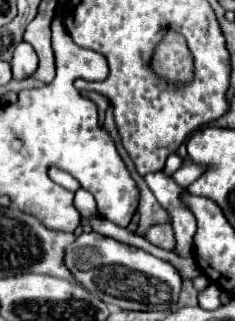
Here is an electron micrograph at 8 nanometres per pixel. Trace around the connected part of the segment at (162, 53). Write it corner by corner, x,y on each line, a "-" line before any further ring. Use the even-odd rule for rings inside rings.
165,33
153,55
153,71
169,81
191,81
193,77
193,57
187,43
179,33

